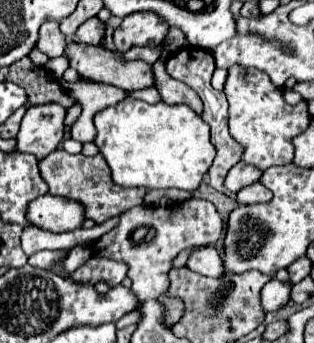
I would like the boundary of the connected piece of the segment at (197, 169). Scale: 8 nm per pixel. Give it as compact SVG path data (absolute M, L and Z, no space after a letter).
M125 98L97 112L95 128L95 144L119 186L143 186L151 190L179 188L193 192L201 186L215 158L215 148L209 142L209 126L185 104L147 104L143 100Z

